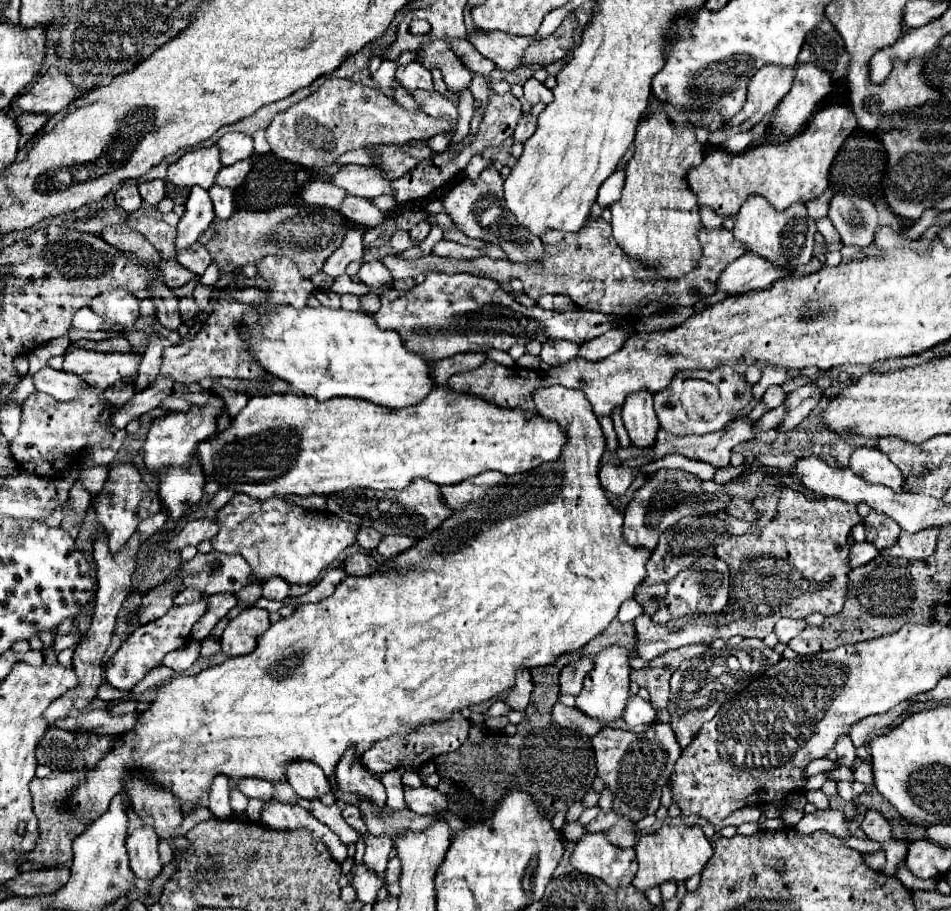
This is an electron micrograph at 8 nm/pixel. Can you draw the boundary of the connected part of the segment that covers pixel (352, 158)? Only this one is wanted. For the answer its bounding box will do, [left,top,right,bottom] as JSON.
[336,150,372,166]

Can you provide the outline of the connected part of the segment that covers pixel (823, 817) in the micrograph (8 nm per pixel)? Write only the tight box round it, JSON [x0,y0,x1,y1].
[796,810,851,838]

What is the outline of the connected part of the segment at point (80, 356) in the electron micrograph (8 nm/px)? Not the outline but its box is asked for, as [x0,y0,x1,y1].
[62,348,140,388]

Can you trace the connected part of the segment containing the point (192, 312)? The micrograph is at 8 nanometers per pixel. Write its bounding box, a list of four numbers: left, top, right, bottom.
[180,296,198,322]

